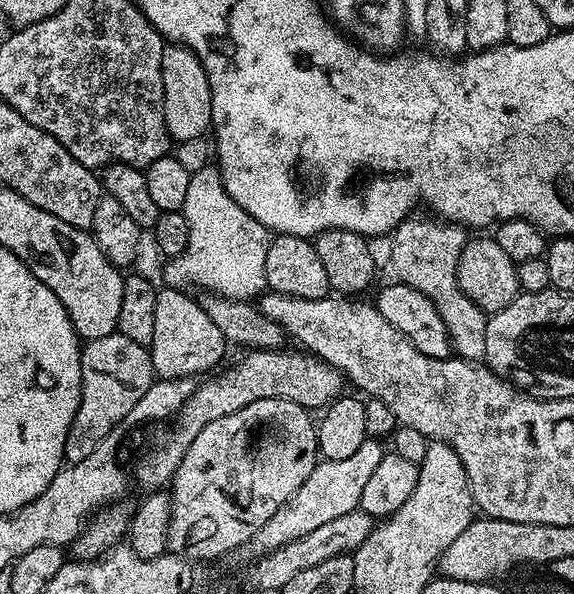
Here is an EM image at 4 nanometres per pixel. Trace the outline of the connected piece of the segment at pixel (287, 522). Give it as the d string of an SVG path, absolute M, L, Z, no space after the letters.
M368 439L349 455L349 459L337 459L336 461L320 460L314 471L301 483L301 487L292 495L287 502L280 507L277 515L257 531L253 539L253 545L259 548L259 551L270 551L289 543L293 539L301 539L301 535L309 535L317 527L322 527L329 523L329 519L337 519L339 515L351 513L359 508L361 499L361 490L365 488L365 483L381 463L385 452L385 445L382 440Z

